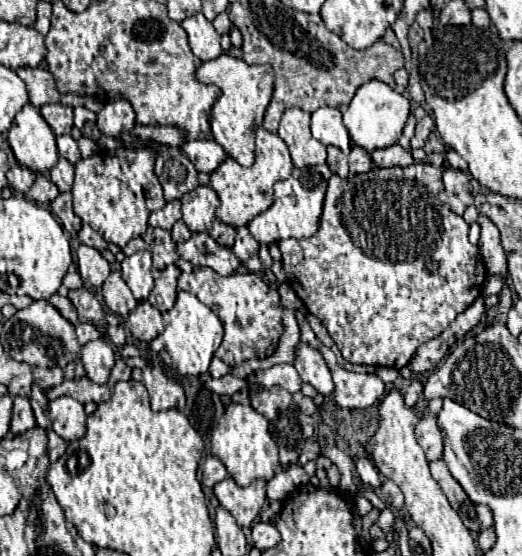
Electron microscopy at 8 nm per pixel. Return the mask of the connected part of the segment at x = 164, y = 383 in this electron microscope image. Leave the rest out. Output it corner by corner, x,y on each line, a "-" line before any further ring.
149,364
147,370
143,370
141,374
135,368
131,378
141,380
141,384
147,388
149,400
151,400
151,410
159,412
159,410
169,410
169,408
177,408
177,410
185,408
185,392
183,392
181,384
167,378
161,372
161,368

